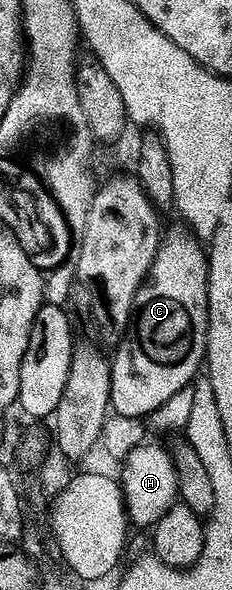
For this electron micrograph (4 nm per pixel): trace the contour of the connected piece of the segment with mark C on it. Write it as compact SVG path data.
M182 228L171 229L168 233L166 230L165 236L160 240L159 250L153 259L151 270L147 272L147 280L143 282L143 286L135 296L133 316L130 325L127 327L125 340L118 346L120 349L116 351L115 357L113 353L113 360L111 361L111 409L121 417L143 419L146 418L148 413L157 411L157 407L161 407L161 403L165 403L165 399L171 398L172 395L177 395L177 391L188 388L192 384L207 356L207 263L209 257L205 252L204 246L203 249L199 246L202 245L200 238L196 237L190 228Z

